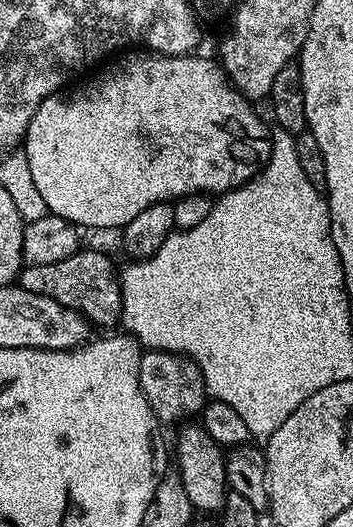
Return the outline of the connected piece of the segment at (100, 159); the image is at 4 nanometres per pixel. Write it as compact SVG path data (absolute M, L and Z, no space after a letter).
M130 51L122 56L114 59L119 61L111 60L105 66L107 69L103 73L95 72L93 74L95 77L87 85L82 85L79 89L59 91L44 99L40 107L36 107L36 115L32 115L32 123L28 123L24 152L28 159L28 168L32 170L32 179L49 212L62 217L65 221L71 221L83 230L118 231L123 225L132 223L132 219L136 219L136 215L140 215L144 207L152 207L158 201L174 203L177 202L177 197L190 197L193 193L221 195L227 193L229 189L240 187L246 181L251 181L265 167L266 160L270 158L271 130L269 128L266 130L265 123L254 114L255 106L231 85L230 78L226 76L217 60L209 61L206 57L198 57L199 55L168 57L153 51Z

